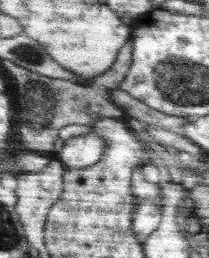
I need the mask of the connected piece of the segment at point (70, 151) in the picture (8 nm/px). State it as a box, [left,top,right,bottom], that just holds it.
[56,131,106,171]

